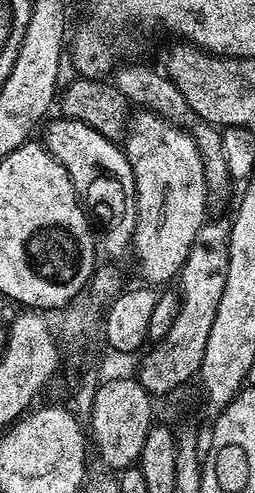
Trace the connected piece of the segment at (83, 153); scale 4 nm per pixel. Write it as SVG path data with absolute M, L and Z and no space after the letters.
M63 115L54 117L43 126L43 129L45 129L42 144L48 152L53 153L62 163L62 167L68 173L68 178L72 181L72 186L76 189L76 196L80 198L81 202L88 207L100 205L100 221L104 224L104 237L102 233L103 252L105 249L110 256L120 257L124 252L129 252L132 244L132 233L136 230L136 184L134 183L134 175L128 162L128 156L125 155L123 148L117 142L111 141L110 138L98 131L94 131L94 127L90 127L81 121L75 121L73 117Z

